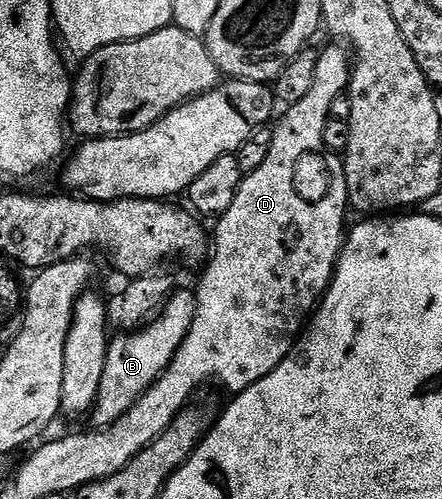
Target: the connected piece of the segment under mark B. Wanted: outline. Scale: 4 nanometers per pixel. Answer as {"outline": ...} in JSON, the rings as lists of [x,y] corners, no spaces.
{"outline":[[[176,289],[171,297],[167,299],[167,303],[164,304],[162,310],[146,326],[134,332],[120,333],[115,336],[119,338],[112,337],[110,339],[107,348],[107,359],[105,360],[105,373],[101,376],[101,388],[97,392],[95,407],[93,407],[89,415],[90,421],[95,421],[94,425],[96,427],[106,428],[112,426],[117,420],[121,420],[121,416],[125,416],[125,412],[129,412],[129,408],[133,408],[133,404],[137,404],[139,397],[167,371],[173,356],[177,352],[177,348],[181,348],[181,344],[187,339],[187,333],[193,324],[194,315],[194,293],[190,289]]]}

